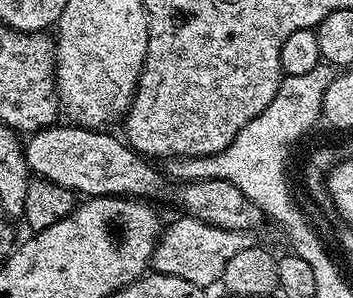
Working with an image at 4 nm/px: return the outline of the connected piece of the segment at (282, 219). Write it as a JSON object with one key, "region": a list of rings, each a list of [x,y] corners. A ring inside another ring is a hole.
{"region":[[[329,65],[316,67],[311,69],[311,73],[302,73],[295,77],[284,76],[279,85],[279,93],[275,93],[271,105],[267,105],[267,109],[263,109],[263,113],[259,113],[259,117],[247,121],[247,125],[243,125],[243,129],[239,129],[235,141],[231,141],[231,145],[227,145],[227,149],[223,149],[217,155],[204,155],[204,157],[195,157],[194,159],[171,157],[164,160],[163,174],[166,180],[177,183],[194,183],[200,179],[222,179],[235,185],[235,189],[239,189],[239,193],[243,193],[243,197],[247,197],[260,209],[266,220],[274,219],[285,230],[285,237],[289,241],[288,250],[292,254],[303,257],[303,261],[307,261],[307,265],[311,265],[311,269],[316,269],[317,265],[323,261],[323,257],[330,255],[331,251],[328,246],[321,244],[316,229],[309,224],[308,217],[301,212],[300,205],[293,200],[293,191],[289,188],[289,179],[285,176],[285,170],[289,167],[289,150],[316,125],[317,119],[322,118],[323,97],[333,78],[335,78],[335,71]]]}

